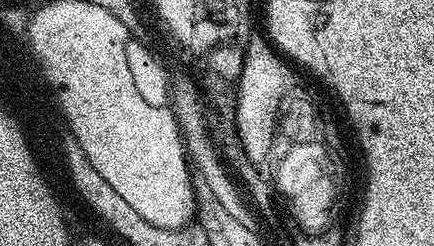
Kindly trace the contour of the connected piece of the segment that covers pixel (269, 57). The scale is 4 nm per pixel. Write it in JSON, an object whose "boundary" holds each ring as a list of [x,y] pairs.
{"boundary":[[[252,37],[244,45],[245,63],[237,93],[237,134],[248,161],[255,167],[262,182],[266,183],[274,175],[270,153],[276,135],[280,101],[297,85],[298,75],[293,71],[294,67],[275,51],[271,42],[262,37]]]}

